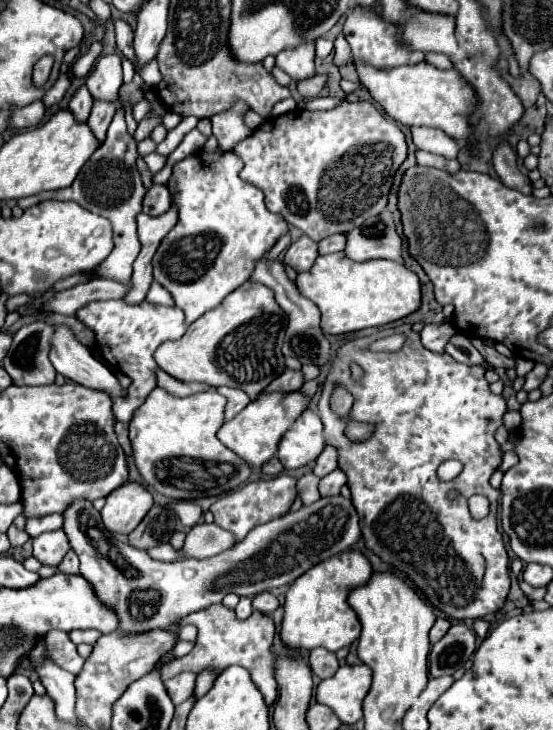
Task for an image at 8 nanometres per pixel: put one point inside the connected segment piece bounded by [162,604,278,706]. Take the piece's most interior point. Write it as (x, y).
(223, 640)

